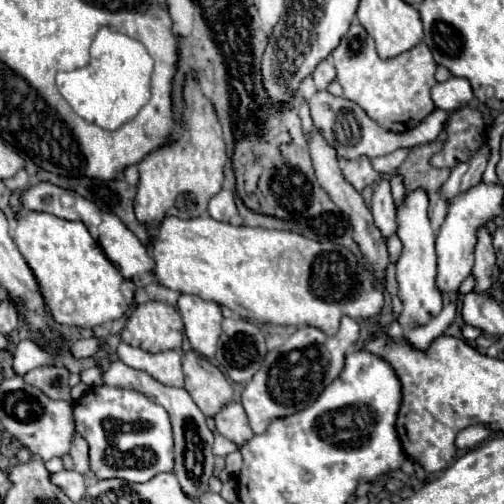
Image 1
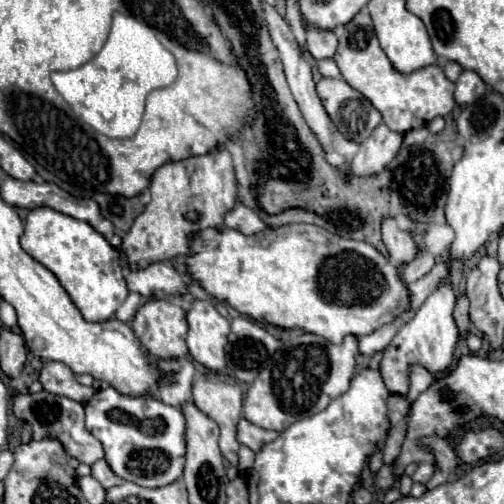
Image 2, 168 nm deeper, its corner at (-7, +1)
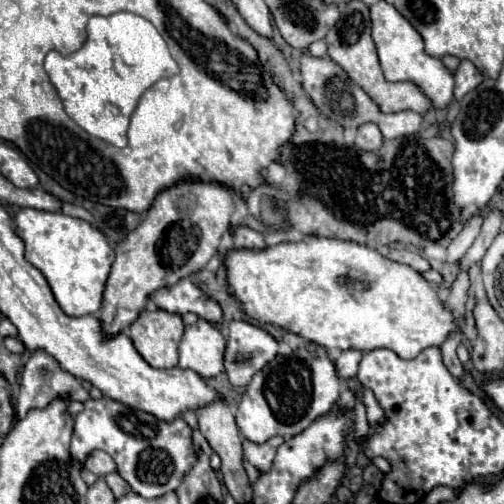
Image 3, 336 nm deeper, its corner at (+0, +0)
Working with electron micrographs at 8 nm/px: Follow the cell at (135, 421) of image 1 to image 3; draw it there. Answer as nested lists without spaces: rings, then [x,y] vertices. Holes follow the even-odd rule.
[[[101,397],[97,401],[89,399],[85,409],[75,415],[75,431],[71,439],[73,459],[85,463],[93,449],[107,451],[115,459],[119,475],[141,497],[161,497],[167,491],[175,491],[197,461],[191,441],[191,427],[183,419],[163,423],[149,413],[133,411],[131,407],[125,407],[109,397]]]

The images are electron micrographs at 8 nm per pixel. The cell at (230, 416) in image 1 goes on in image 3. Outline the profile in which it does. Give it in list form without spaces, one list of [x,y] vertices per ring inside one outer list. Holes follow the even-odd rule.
[[[273,437],[269,439],[267,443],[263,445],[257,445],[257,443],[251,443],[251,441],[243,441],[243,451],[245,451],[245,459],[255,465],[259,471],[269,471],[273,459],[275,459],[275,453],[277,453],[277,447],[283,443],[285,439],[283,437]]]

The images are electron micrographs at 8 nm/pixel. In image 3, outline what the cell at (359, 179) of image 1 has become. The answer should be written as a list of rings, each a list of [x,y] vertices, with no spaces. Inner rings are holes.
[[[363,123],[359,129],[357,129],[357,139],[355,139],[355,145],[359,149],[365,149],[365,151],[375,151],[379,149],[383,143],[383,135],[379,131],[379,127],[375,123]]]

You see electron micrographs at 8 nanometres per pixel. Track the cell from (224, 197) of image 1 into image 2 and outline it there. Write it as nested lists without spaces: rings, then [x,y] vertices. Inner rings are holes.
[[[236,202],[236,206],[232,206],[228,214],[224,214],[224,226],[240,230],[242,234],[256,234],[266,228],[266,224],[254,214],[254,210],[244,206],[242,202]]]

